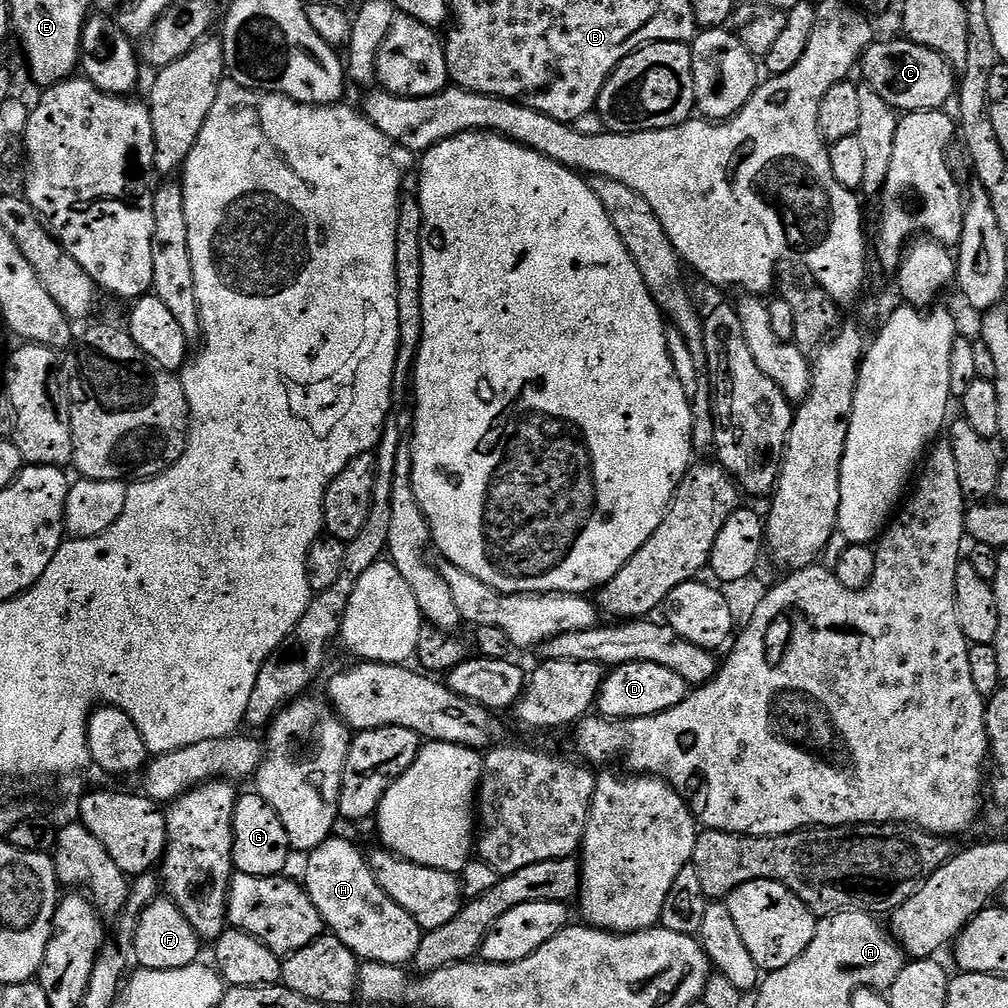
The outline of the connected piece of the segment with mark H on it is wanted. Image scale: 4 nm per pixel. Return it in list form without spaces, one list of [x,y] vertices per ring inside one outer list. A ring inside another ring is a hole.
[[[339,834],[333,835],[322,846],[318,846],[312,852],[307,853],[308,869],[304,872],[302,883],[307,888],[314,906],[318,906],[318,914],[322,914],[324,927],[331,935],[339,938],[344,945],[352,951],[361,961],[373,964],[398,964],[407,965],[412,955],[418,950],[422,929],[378,886],[378,878],[374,878],[369,857],[356,844],[343,840]]]

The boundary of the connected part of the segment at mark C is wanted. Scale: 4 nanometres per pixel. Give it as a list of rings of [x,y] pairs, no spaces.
[[[907,38],[900,40],[877,39],[864,52],[864,59],[858,65],[863,83],[869,84],[876,94],[897,113],[934,112],[947,109],[958,92],[957,69],[942,54],[926,46],[918,46]]]

